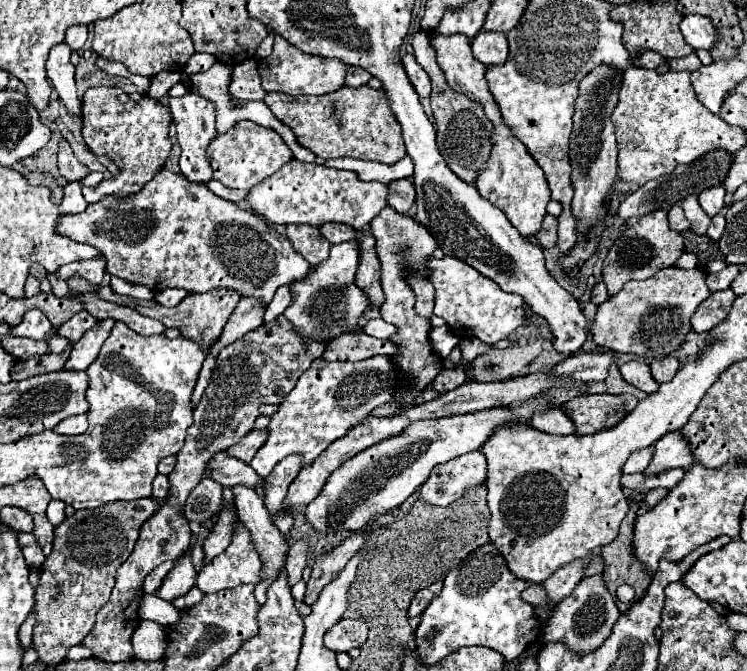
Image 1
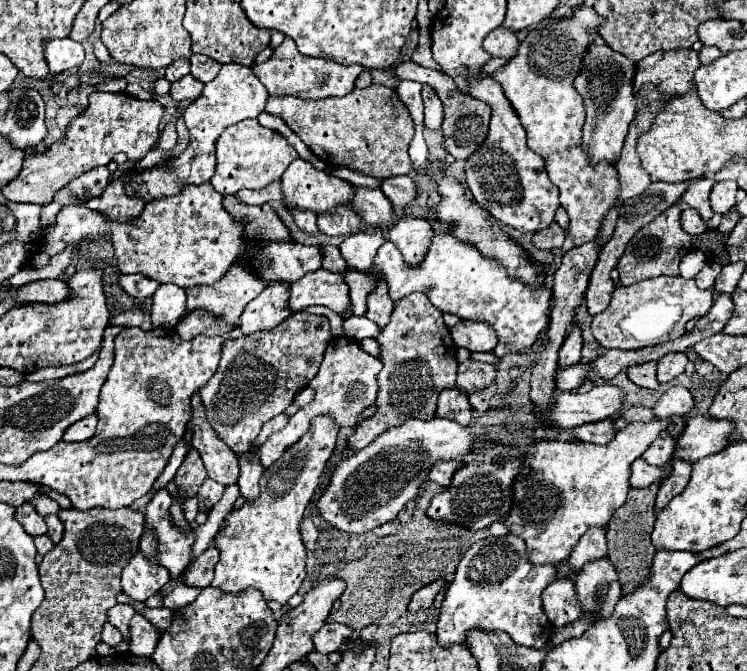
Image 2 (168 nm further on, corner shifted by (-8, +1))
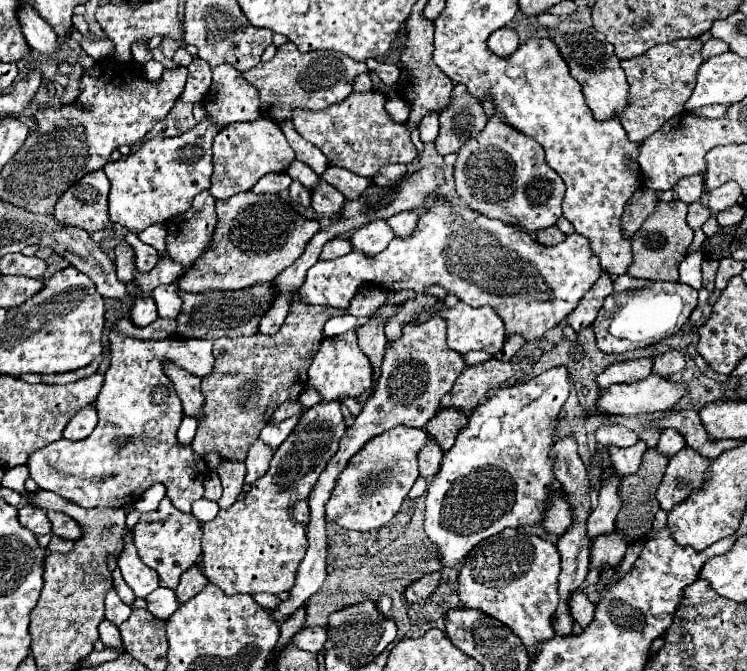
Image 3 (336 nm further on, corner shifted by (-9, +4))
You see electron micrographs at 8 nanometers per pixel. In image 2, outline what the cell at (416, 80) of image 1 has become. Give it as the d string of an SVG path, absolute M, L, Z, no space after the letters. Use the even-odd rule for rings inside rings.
M424 84L422 88L422 96L424 96L424 128L438 130L442 124L442 104L428 84Z

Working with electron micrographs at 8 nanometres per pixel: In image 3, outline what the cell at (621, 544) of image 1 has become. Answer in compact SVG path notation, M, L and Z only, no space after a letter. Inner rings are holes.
M651 447L651 449L647 449L647 453L643 455L641 469L639 469L635 475L629 475L629 477L623 477L623 479L621 479L619 497L621 497L623 505L621 505L621 511L619 511L617 521L615 521L615 531L627 539L627 545L639 543L639 541L643 541L643 539L647 539L647 537L651 535L653 517L655 517L655 513L659 511L659 503L657 503L657 499L655 499L655 491L657 491L657 485L659 485L661 479L663 479L667 461L669 461L669 459L667 459L665 455L657 453L657 449Z

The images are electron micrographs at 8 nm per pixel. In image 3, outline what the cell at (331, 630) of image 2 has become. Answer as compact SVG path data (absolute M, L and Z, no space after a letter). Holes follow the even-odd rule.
M305 627L293 637L293 643L309 653L321 653L323 651L323 641L327 639L327 629L325 627Z

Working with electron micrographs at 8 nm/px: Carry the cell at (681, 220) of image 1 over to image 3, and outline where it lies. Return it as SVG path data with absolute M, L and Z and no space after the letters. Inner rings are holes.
M691 203L691 205L689 205L689 213L687 213L687 225L689 225L693 231L697 231L697 229L701 229L701 225L703 225L709 217L711 217L709 207L705 207L705 205L701 205L701 203Z

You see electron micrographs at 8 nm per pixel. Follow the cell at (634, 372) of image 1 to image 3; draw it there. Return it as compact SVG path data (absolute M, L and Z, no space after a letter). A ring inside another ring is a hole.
M641 357L641 359L633 359L633 361L621 361L615 363L611 367L607 367L599 377L599 389L607 389L613 383L635 383L641 381L645 377L649 377L653 371L653 359L651 357Z

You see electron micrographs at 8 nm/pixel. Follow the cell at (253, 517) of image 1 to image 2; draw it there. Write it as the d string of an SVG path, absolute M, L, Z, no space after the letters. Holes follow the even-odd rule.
M250 454L240 458L240 478L238 478L238 486L240 492L246 500L254 500L258 498L260 492L260 476L262 476L262 464L256 462Z

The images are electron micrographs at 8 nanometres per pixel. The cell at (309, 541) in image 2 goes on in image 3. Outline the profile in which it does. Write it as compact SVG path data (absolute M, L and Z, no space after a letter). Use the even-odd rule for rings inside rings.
M299 501L299 503L295 503L293 513L295 513L295 519L297 519L299 523L303 523L303 525L309 523L309 505L307 505L307 501Z

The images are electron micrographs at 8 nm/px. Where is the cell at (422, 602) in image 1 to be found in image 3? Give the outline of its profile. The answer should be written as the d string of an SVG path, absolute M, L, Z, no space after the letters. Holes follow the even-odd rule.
M429 573L425 577L421 577L419 581L411 583L405 591L405 599L409 603L421 603L421 601L427 601L427 597L433 595L433 591L437 589L437 585L441 583L441 573Z

